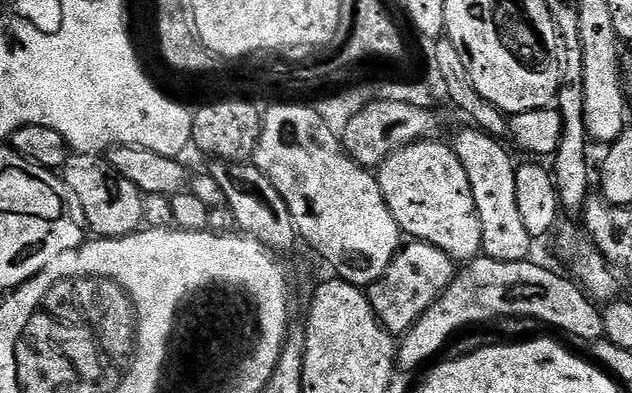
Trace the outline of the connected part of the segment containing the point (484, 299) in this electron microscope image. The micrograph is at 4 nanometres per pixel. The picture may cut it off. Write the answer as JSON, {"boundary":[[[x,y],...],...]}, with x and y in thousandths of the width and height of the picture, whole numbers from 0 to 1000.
{"boundary":[[[761,649],[739,667],[707,740],[677,784],[674,802],[668,802],[647,847],[638,850],[630,878],[631,936],[676,931],[685,916],[682,908],[726,837],[759,827],[764,817],[785,817],[790,807],[843,807],[861,827],[894,837],[918,868],[948,870],[956,858],[956,799],[937,758],[910,715],[897,702],[884,705],[877,687],[859,684],[845,664],[790,664]]]}

